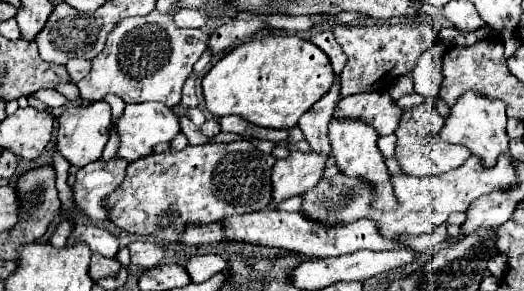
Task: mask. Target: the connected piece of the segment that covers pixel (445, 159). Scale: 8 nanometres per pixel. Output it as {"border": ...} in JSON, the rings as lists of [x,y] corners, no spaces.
{"border":[[[422,102],[414,108],[402,108],[400,124],[396,128],[396,160],[402,166],[402,172],[416,178],[426,178],[434,174],[444,174],[452,168],[462,166],[470,158],[470,150],[466,146],[452,146],[448,142],[442,142],[440,128],[444,118],[438,114],[436,106],[432,102]]]}

